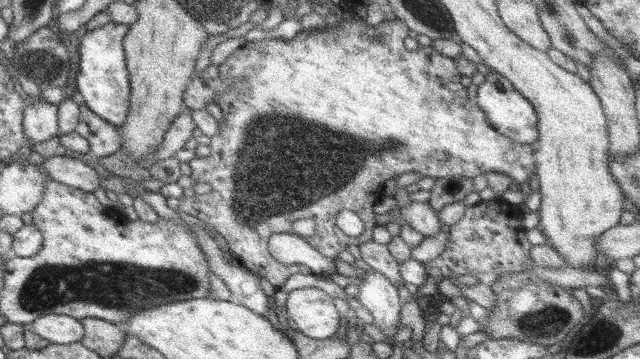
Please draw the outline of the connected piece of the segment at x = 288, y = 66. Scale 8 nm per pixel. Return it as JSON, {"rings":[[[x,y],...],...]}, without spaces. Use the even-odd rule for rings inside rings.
{"rings":[[[341,20],[335,27],[313,29],[307,33],[301,32],[291,41],[276,39],[250,42],[233,51],[228,59],[219,66],[219,79],[243,80],[243,83],[247,83],[247,87],[249,87],[249,94],[227,90],[223,96],[221,94],[215,96],[215,103],[219,105],[223,113],[223,121],[219,122],[219,131],[210,137],[211,142],[208,143],[208,146],[211,147],[211,154],[209,157],[197,157],[193,162],[189,162],[190,177],[196,183],[207,183],[211,187],[211,191],[206,194],[195,194],[192,197],[184,195],[167,197],[167,205],[176,212],[193,215],[193,217],[201,219],[203,223],[210,225],[211,229],[215,229],[227,241],[230,253],[238,265],[243,265],[250,271],[258,270],[271,285],[280,288],[291,275],[307,274],[310,271],[305,266],[287,266],[273,259],[268,250],[268,239],[273,233],[292,233],[291,227],[294,221],[311,218],[315,222],[315,231],[306,240],[321,255],[335,259],[341,251],[347,250],[349,245],[359,246],[372,239],[374,227],[377,226],[374,205],[383,196],[382,191],[386,181],[393,180],[393,177],[397,178],[404,173],[413,172],[421,175],[422,178],[431,177],[435,180],[443,177],[473,180],[477,176],[485,176],[485,174],[493,172],[505,175],[517,184],[529,183],[529,178],[536,174],[532,144],[515,143],[494,129],[483,115],[483,111],[480,111],[476,103],[467,97],[467,88],[461,85],[462,75],[458,72],[454,59],[444,57],[430,46],[421,46],[416,51],[407,51],[404,41],[409,37],[409,30],[407,24],[399,20],[386,20],[375,27],[367,25],[364,21]],[[344,209],[354,211],[363,221],[364,232],[359,237],[351,238],[336,226],[337,214]]]}

